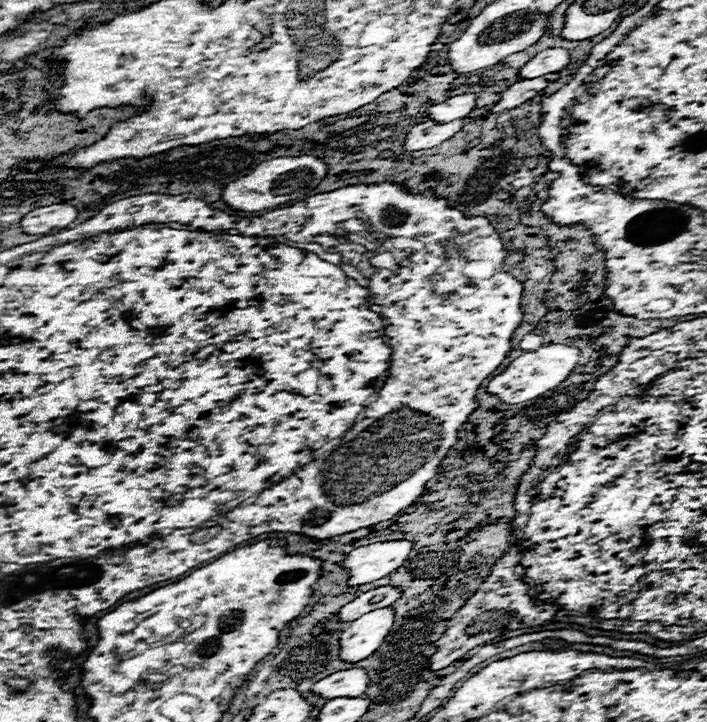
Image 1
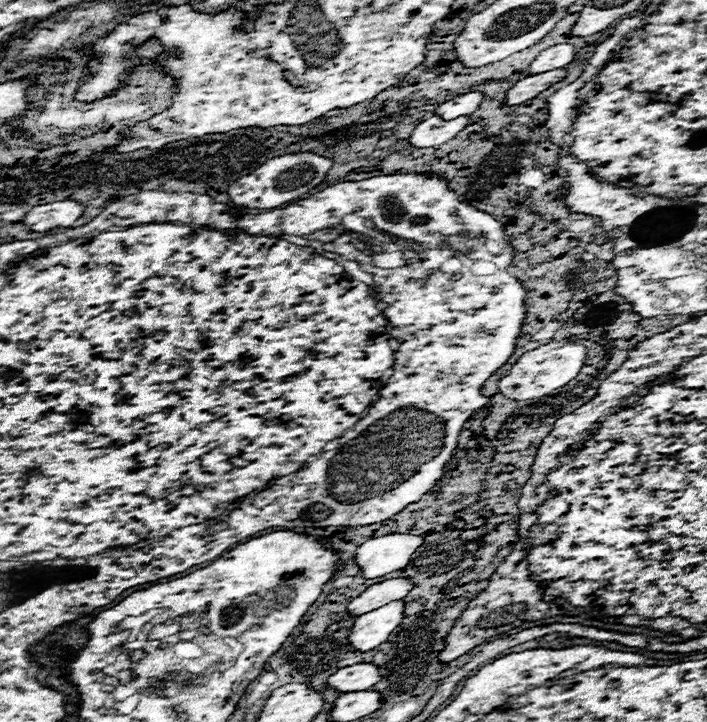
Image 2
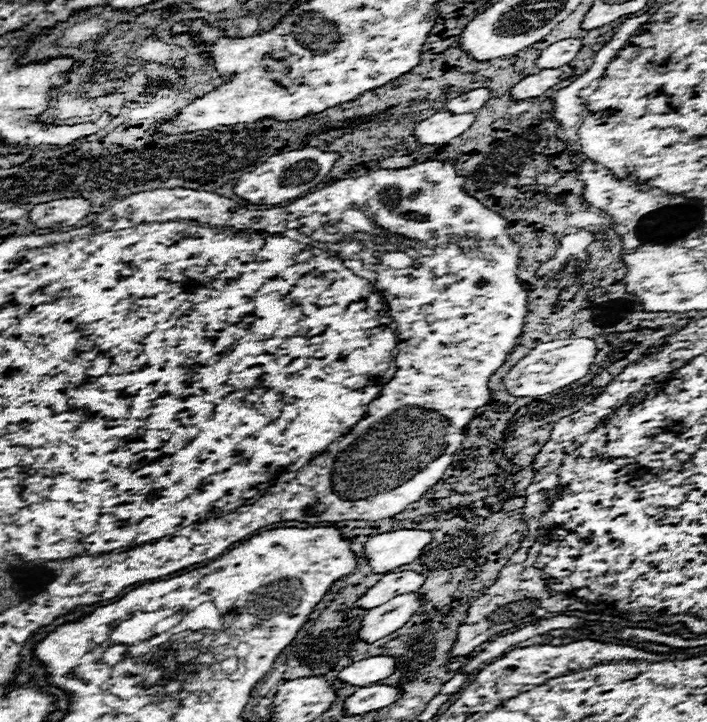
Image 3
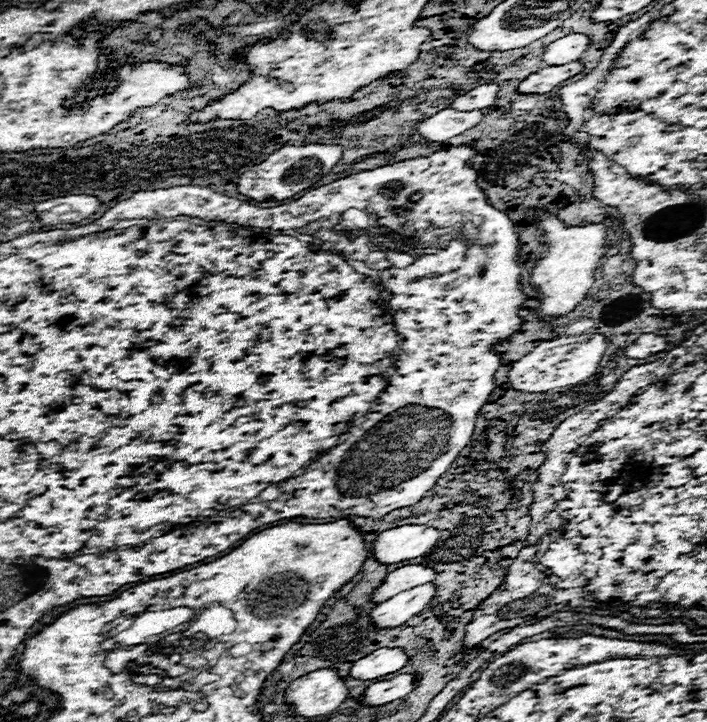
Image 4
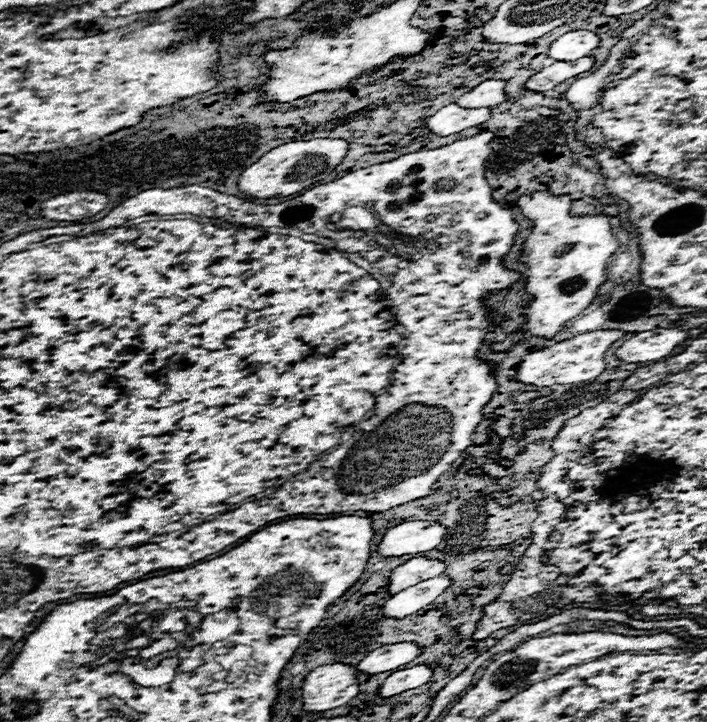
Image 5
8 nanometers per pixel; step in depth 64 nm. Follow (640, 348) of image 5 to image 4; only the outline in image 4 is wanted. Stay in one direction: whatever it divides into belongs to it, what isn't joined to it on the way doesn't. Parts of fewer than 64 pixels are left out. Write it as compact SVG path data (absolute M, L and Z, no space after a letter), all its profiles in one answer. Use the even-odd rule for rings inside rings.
M642 334L630 348L626 348L628 358L650 358L668 350L668 342L656 334Z

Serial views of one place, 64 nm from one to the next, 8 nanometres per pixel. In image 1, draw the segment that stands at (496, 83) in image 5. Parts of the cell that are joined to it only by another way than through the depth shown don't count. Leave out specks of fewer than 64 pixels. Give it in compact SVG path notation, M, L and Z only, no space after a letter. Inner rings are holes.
M474 94L452 96L436 106L430 106L426 110L426 116L428 116L428 120L436 120L436 124L446 124L456 118L466 118L474 110L474 102L476 102Z

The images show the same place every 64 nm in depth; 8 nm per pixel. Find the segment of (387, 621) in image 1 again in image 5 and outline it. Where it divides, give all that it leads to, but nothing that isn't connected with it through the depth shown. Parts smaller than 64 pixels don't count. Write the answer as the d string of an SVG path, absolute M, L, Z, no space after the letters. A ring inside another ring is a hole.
M436 576L432 580L420 582L416 586L410 586L398 594L394 594L392 598L388 598L382 606L382 616L384 618L406 618L418 610L422 610L424 606L428 606L436 596L440 596L446 588L450 586L450 578L444 576Z

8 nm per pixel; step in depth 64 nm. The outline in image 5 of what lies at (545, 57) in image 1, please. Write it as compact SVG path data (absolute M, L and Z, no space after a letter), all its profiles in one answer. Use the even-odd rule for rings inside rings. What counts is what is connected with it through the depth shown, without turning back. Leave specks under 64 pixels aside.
M574 30L558 40L554 40L548 48L548 58L552 60L578 60L582 56L588 56L596 46L600 38L594 32L588 30Z

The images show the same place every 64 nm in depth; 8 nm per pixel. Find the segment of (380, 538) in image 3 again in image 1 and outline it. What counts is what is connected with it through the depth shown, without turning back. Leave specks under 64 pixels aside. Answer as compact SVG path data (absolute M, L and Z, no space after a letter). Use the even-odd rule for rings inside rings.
M396 540L396 542L376 542L370 546L360 546L352 550L340 566L350 572L348 584L360 586L370 584L374 580L384 578L386 574L400 568L408 552L412 550L412 544L408 540Z

